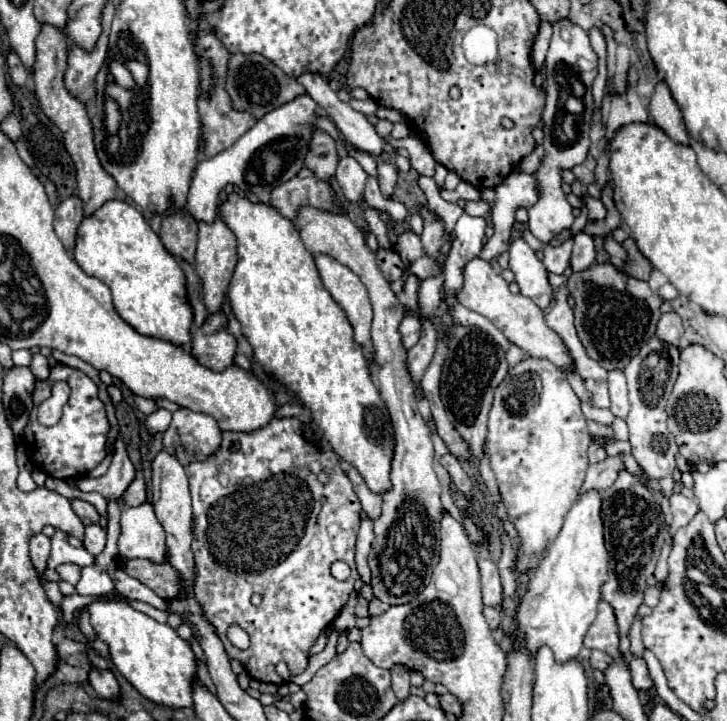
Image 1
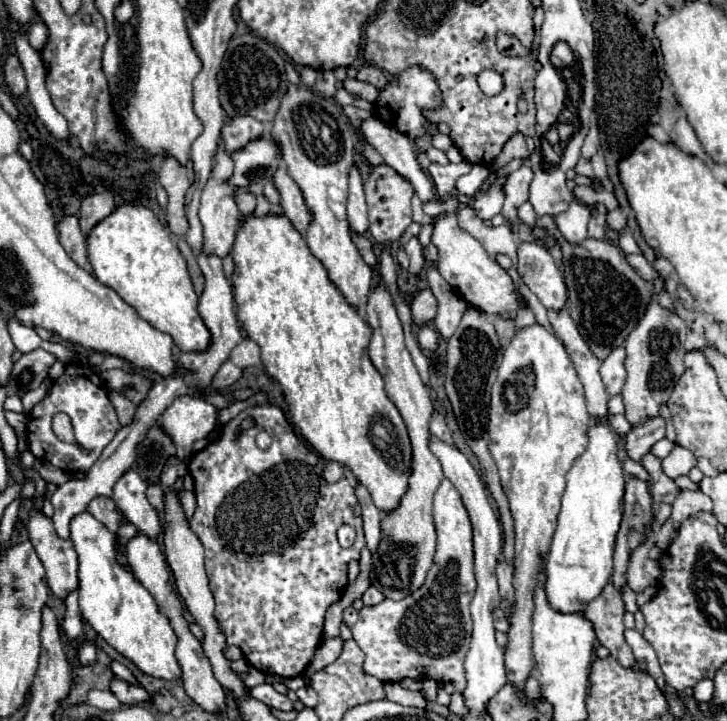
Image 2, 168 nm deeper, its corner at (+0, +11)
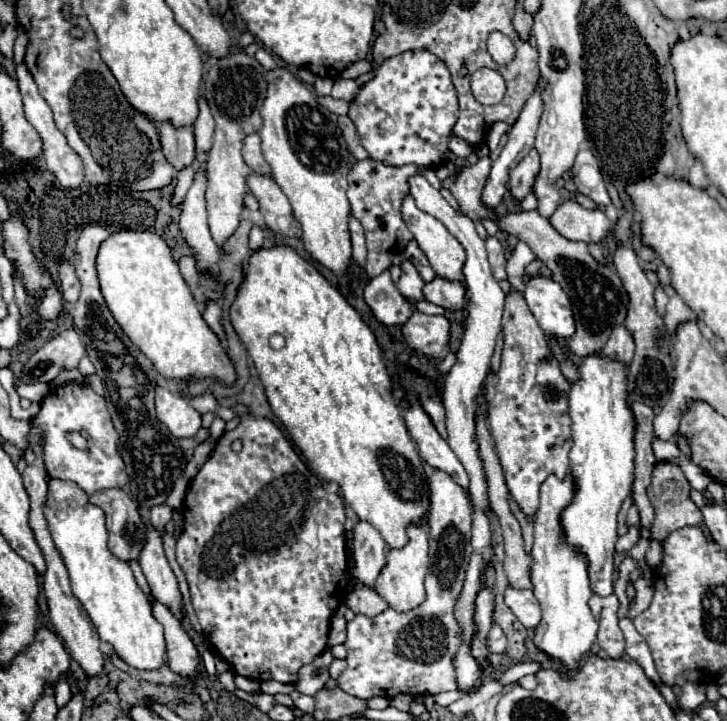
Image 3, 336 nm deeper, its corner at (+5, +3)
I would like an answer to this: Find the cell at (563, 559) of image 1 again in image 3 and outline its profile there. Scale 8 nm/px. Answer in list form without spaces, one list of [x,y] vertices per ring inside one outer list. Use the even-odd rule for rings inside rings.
[[[602,353],[578,359],[578,381],[572,383],[568,391],[568,413],[572,417],[572,449],[570,449],[570,471],[576,477],[574,501],[562,513],[562,527],[566,531],[566,541],[570,545],[580,545],[588,557],[590,585],[598,595],[610,595],[614,583],[614,545],[616,545],[616,513],[630,495],[634,481],[634,413],[628,403],[628,365],[610,359]]]

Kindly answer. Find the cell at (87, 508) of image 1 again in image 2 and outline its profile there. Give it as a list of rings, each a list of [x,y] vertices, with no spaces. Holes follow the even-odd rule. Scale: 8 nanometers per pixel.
[[[97,497],[89,503],[87,511],[97,519],[97,521],[103,521],[103,525],[107,525],[113,533],[117,531],[123,515],[119,513],[117,505],[109,499],[109,497]]]

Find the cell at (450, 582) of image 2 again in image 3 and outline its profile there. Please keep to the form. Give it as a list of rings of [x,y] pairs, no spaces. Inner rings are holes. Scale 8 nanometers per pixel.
[[[432,469],[430,489],[430,573],[426,575],[426,601],[408,613],[386,609],[376,617],[356,615],[348,623],[348,639],[344,643],[348,649],[348,667],[338,677],[338,685],[342,691],[358,699],[370,699],[376,695],[394,697],[400,693],[436,695],[456,689],[452,657],[460,645],[460,625],[454,619],[454,603],[460,595],[472,553],[472,511],[464,489],[448,473]]]

